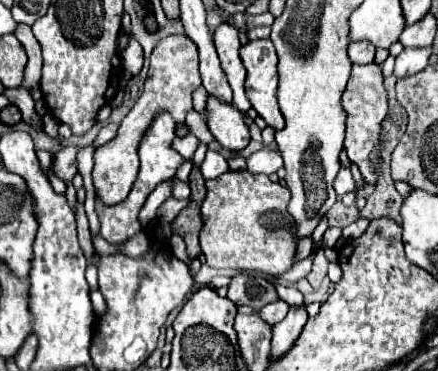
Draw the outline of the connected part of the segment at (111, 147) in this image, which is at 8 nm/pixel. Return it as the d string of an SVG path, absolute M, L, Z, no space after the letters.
M167 36L163 38L153 54L151 54L151 68L149 76L145 80L145 92L139 96L131 112L123 118L117 136L107 142L105 146L95 150L95 166L93 166L93 190L97 200L101 200L105 206L113 206L127 198L139 170L139 158L137 158L137 146L143 138L143 132L151 124L153 116L161 110L167 110L175 122L185 122L185 114L193 108L191 92L201 86L199 76L199 58L197 58L197 46L187 36Z

